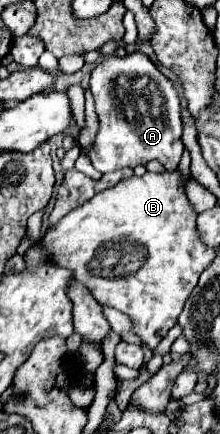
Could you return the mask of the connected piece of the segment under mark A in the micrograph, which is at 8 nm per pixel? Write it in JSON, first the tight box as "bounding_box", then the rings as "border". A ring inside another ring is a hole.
{"bounding_box":[87,52,183,172],"border":[[[133,52],[125,58],[107,56],[99,62],[91,74],[91,94],[95,98],[95,110],[99,118],[99,130],[95,142],[87,156],[99,172],[113,172],[119,168],[135,168],[139,164],[147,166],[151,160],[159,160],[165,170],[177,170],[183,142],[181,142],[181,100],[173,82],[163,76],[157,66],[143,54]],[[149,76],[155,84],[145,84],[145,96],[117,96],[115,86],[119,78],[139,78]]]}

